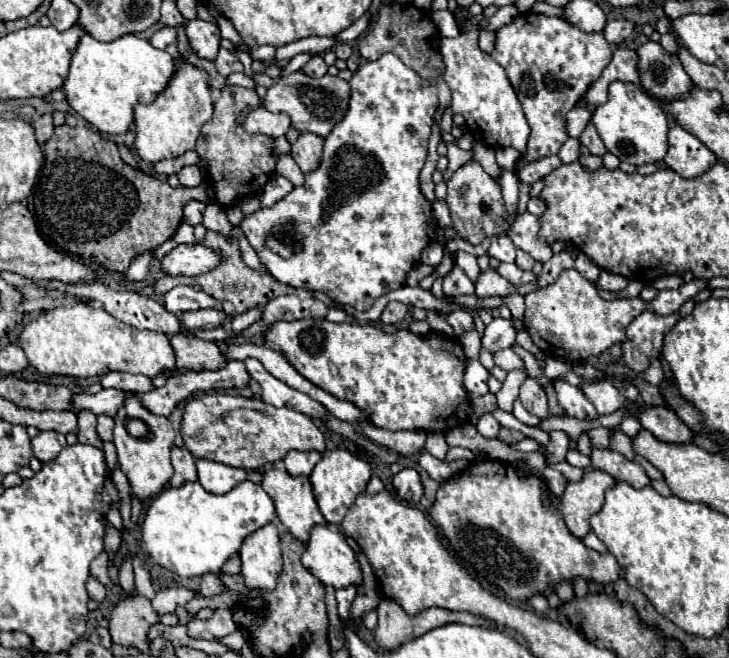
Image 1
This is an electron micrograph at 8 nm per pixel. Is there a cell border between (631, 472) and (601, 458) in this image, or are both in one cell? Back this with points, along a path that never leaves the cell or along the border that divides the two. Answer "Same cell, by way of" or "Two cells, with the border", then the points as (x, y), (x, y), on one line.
Same cell, by way of (615, 473)

